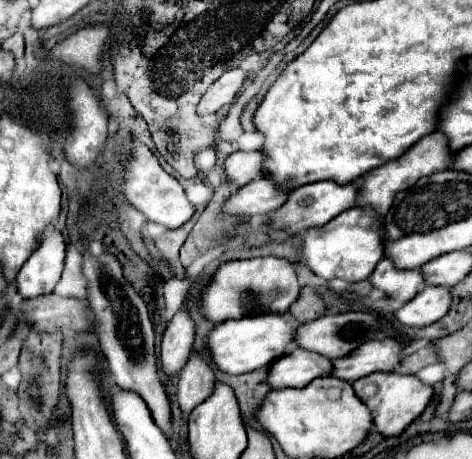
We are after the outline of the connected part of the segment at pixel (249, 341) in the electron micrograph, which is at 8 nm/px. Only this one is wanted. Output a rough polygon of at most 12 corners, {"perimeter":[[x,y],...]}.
{"perimeter":[[265,313],[223,321],[205,343],[241,375],[291,351],[295,325]]}

